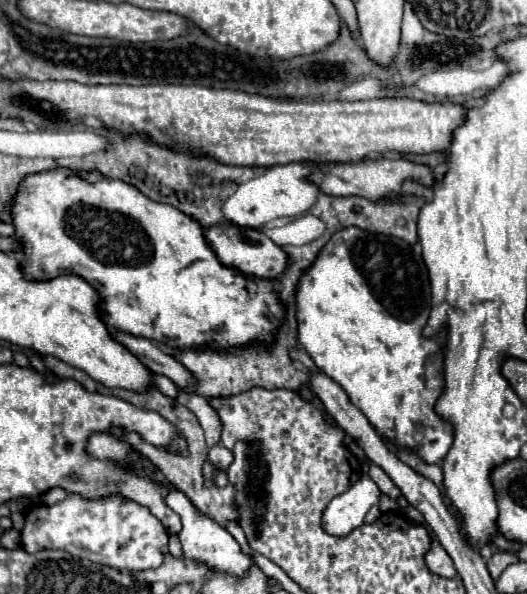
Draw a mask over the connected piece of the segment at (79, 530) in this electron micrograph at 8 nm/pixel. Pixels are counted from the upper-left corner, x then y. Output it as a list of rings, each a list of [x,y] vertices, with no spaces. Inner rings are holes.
[[[68,494],[62,502],[44,506],[36,504],[24,512],[26,524],[20,532],[22,548],[26,552],[38,552],[44,548],[66,550],[70,554],[88,552],[92,562],[106,564],[118,570],[144,572],[148,568],[160,568],[164,552],[168,552],[168,530],[150,508],[124,500],[124,496],[104,496],[104,500],[84,500],[84,496]]]

